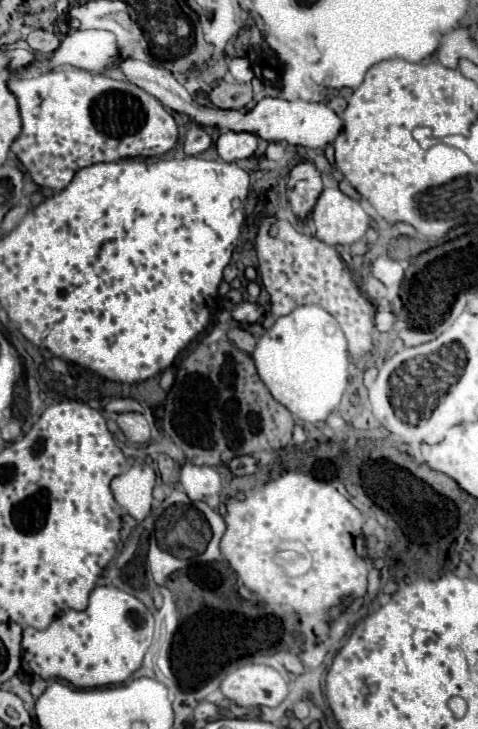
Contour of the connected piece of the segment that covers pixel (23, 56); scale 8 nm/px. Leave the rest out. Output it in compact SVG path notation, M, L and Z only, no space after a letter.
M18 48L18 50L12 52L12 62L10 62L10 68L12 68L12 70L24 68L24 66L34 66L34 64L36 64L36 62L34 62L34 56L32 56L28 50Z

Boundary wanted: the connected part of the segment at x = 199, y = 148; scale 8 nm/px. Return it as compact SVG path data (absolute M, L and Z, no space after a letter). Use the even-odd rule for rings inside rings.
M192 122L190 130L188 130L186 138L184 138L184 152L188 156L194 156L194 154L200 154L200 152L208 150L210 146L212 146L212 138L206 132L206 128L196 124L196 122Z

